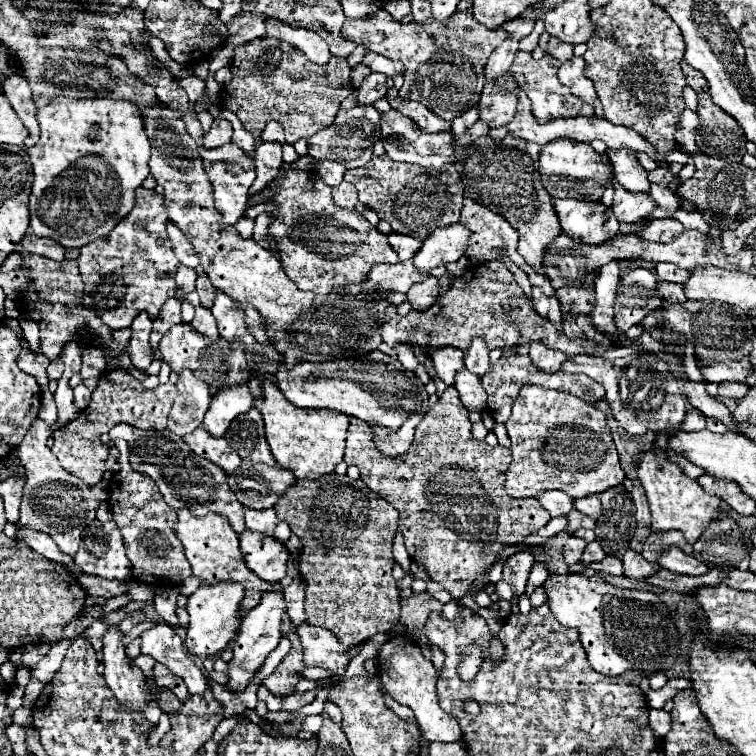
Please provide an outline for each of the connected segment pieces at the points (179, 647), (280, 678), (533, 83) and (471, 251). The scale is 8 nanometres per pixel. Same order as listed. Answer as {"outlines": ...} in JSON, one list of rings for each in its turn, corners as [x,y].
{"outlines":[[[[157,624],[141,634],[141,654],[155,658],[167,666],[173,674],[181,676],[191,694],[203,694],[207,690],[207,678],[195,662],[187,660],[183,640],[167,624]]],[[[285,614],[285,622],[283,622],[281,630],[283,630],[283,638],[289,638],[289,640],[293,642],[293,648],[291,648],[291,652],[285,656],[285,660],[275,668],[275,672],[263,680],[263,686],[265,686],[269,692],[277,692],[279,696],[293,692],[293,686],[301,680],[301,676],[299,676],[297,672],[299,672],[301,668],[305,668],[303,656],[301,656],[301,644],[299,644],[299,640],[297,640],[295,630],[291,630],[289,616],[287,616],[287,614]]],[[[517,52],[515,60],[511,64],[511,74],[517,78],[519,88],[529,96],[533,104],[533,116],[537,118],[539,124],[545,124],[555,118],[573,118],[573,116],[593,116],[593,106],[583,102],[581,98],[573,96],[567,86],[563,86],[557,78],[561,62],[553,58],[551,54],[545,54],[541,60],[533,60],[529,52]]],[[[465,198],[465,206],[461,210],[461,224],[465,224],[471,230],[465,258],[473,266],[495,260],[501,254],[505,254],[519,268],[527,266],[523,256],[517,254],[519,232],[511,228],[511,224],[503,216]]]]}

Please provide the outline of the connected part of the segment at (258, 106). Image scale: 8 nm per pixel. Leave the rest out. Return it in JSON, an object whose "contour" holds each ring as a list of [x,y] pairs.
{"contour":[[[257,38],[237,46],[231,72],[233,80],[221,90],[221,104],[231,110],[253,136],[261,136],[269,120],[277,120],[285,128],[287,144],[295,144],[299,138],[309,140],[317,130],[331,126],[339,102],[353,92],[349,78],[351,66],[345,58],[331,56],[327,66],[317,66],[307,60],[301,50],[277,38]]]}

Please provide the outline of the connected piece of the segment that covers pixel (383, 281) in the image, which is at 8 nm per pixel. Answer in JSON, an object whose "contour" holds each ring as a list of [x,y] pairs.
{"contour":[[[412,260],[396,264],[377,264],[371,270],[365,284],[347,286],[347,292],[359,294],[359,292],[375,292],[377,288],[385,288],[391,292],[406,294],[415,282],[421,282],[428,276],[429,274],[418,271]]]}

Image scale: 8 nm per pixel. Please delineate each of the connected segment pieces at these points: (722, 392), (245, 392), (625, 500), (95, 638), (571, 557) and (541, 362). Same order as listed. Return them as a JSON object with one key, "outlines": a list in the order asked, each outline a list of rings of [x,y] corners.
{"outlines":[[[[727,382],[727,384],[721,384],[719,386],[719,396],[723,398],[731,398],[731,400],[741,400],[745,394],[747,394],[747,386],[745,384],[739,384],[739,382]]],[[[249,382],[233,384],[233,388],[223,388],[211,398],[211,408],[205,414],[203,426],[211,436],[219,438],[237,416],[249,412],[249,408],[255,406],[255,400],[257,394],[249,390]]],[[[619,484],[599,494],[603,512],[593,528],[597,542],[605,548],[607,554],[621,554],[623,548],[629,548],[629,542],[635,534],[635,504],[631,492]]],[[[97,620],[97,622],[93,622],[89,628],[85,628],[85,632],[83,632],[83,636],[87,636],[87,640],[93,642],[95,652],[101,650],[101,638],[103,638],[103,632],[107,630],[107,626],[109,626],[109,624]]],[[[571,536],[571,538],[565,542],[565,546],[563,546],[563,558],[565,558],[565,562],[567,562],[567,564],[579,562],[585,546],[587,546],[585,540],[581,540],[581,538],[577,538],[577,536]]],[[[531,342],[529,356],[531,356],[533,364],[535,364],[539,370],[543,370],[543,372],[559,372],[559,370],[561,370],[561,364],[563,364],[565,360],[569,360],[569,356],[565,356],[563,352],[551,350],[551,348],[547,348],[545,344],[541,344],[541,342]]]]}

